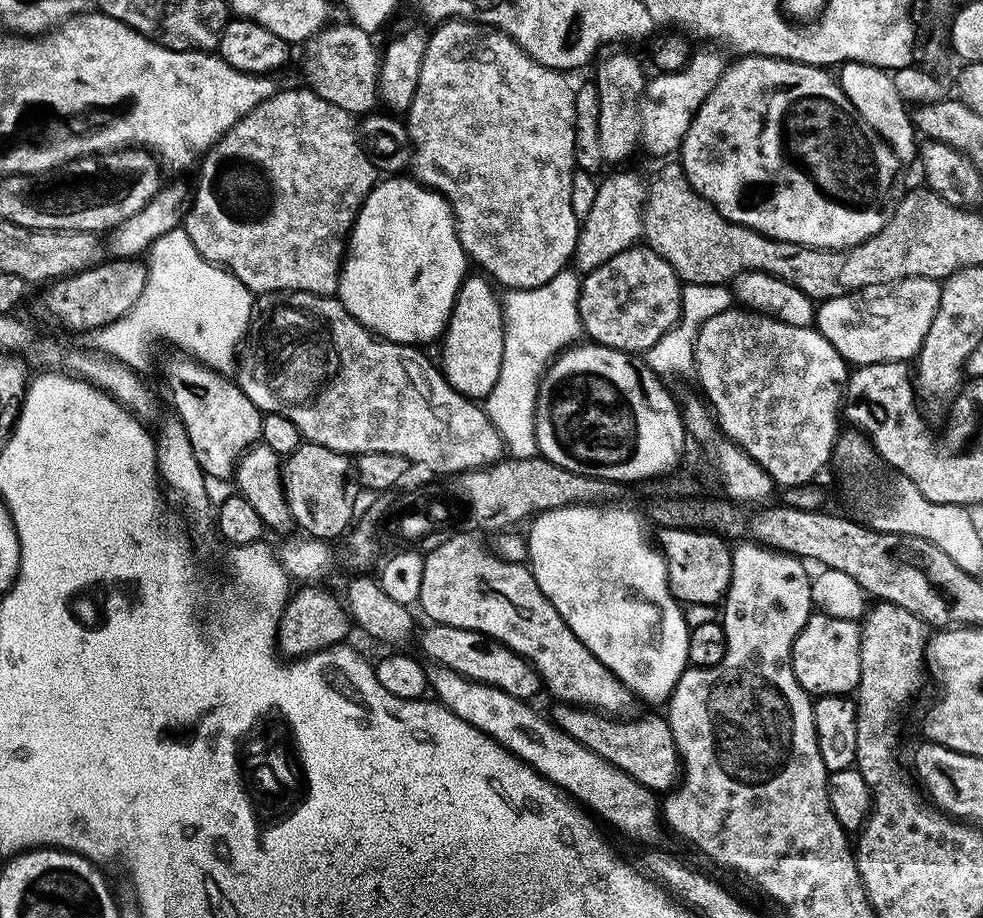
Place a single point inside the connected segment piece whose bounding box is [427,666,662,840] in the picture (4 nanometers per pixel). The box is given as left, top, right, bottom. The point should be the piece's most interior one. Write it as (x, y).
(621, 800)

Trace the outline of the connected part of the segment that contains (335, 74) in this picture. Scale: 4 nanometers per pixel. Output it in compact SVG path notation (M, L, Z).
M350 22L333 26L325 27L318 35L312 36L303 47L307 83L317 96L350 115L367 115L378 102L382 59L379 49L376 50L371 33L360 27Z

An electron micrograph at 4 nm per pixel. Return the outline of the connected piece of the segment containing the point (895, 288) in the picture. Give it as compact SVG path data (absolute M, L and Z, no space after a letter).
M906 276L885 284L866 286L859 292L847 292L844 296L819 301L814 324L849 365L877 364L887 360L908 362L919 352L930 330L930 322L934 322L934 314L938 314L941 287L941 281L929 276Z

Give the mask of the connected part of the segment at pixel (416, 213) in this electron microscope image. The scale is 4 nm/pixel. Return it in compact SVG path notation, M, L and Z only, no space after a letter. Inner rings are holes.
M384 178L377 183L375 188L370 190L370 194L364 199L364 205L360 208L356 220L352 223L352 230L346 240L346 255L342 261L340 269L340 283L338 285L338 299L348 311L349 317L356 324L371 330L377 337L391 340L393 344L403 346L416 346L412 344L424 344L427 340L432 340L441 335L448 327L448 319L452 313L452 307L456 301L456 295L460 289L460 284L469 275L470 260L466 255L464 247L456 237L456 219L452 216L452 210L448 207L447 200L439 192L425 188L423 184L415 179L400 180L404 178Z

